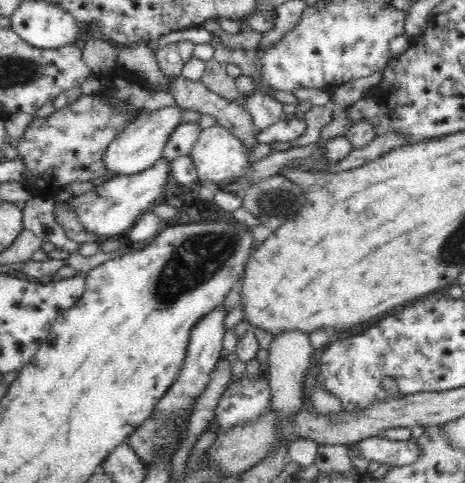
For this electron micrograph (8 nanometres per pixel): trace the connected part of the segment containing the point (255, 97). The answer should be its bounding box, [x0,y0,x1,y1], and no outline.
[245,90,284,133]

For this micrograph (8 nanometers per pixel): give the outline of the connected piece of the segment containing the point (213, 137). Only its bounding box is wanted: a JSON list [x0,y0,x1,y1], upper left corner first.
[189,124,253,185]

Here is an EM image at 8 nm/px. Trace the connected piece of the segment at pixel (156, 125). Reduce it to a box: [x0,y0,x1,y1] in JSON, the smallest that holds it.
[103,104,184,176]

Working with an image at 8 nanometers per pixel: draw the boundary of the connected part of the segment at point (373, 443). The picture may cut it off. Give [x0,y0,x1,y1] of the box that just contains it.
[355,436,422,467]

